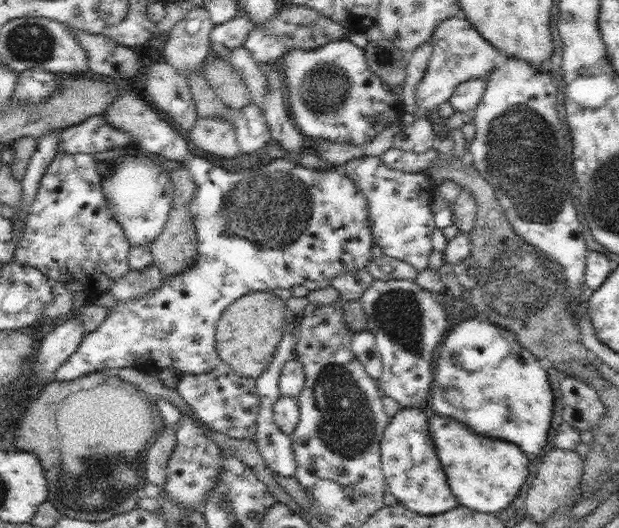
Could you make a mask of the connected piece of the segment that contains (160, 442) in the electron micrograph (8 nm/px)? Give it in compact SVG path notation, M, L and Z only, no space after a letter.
M163 425L163 433L145 451L145 468L143 475L146 482L163 485L167 478L167 464L175 445L177 444L176 432L173 427Z

